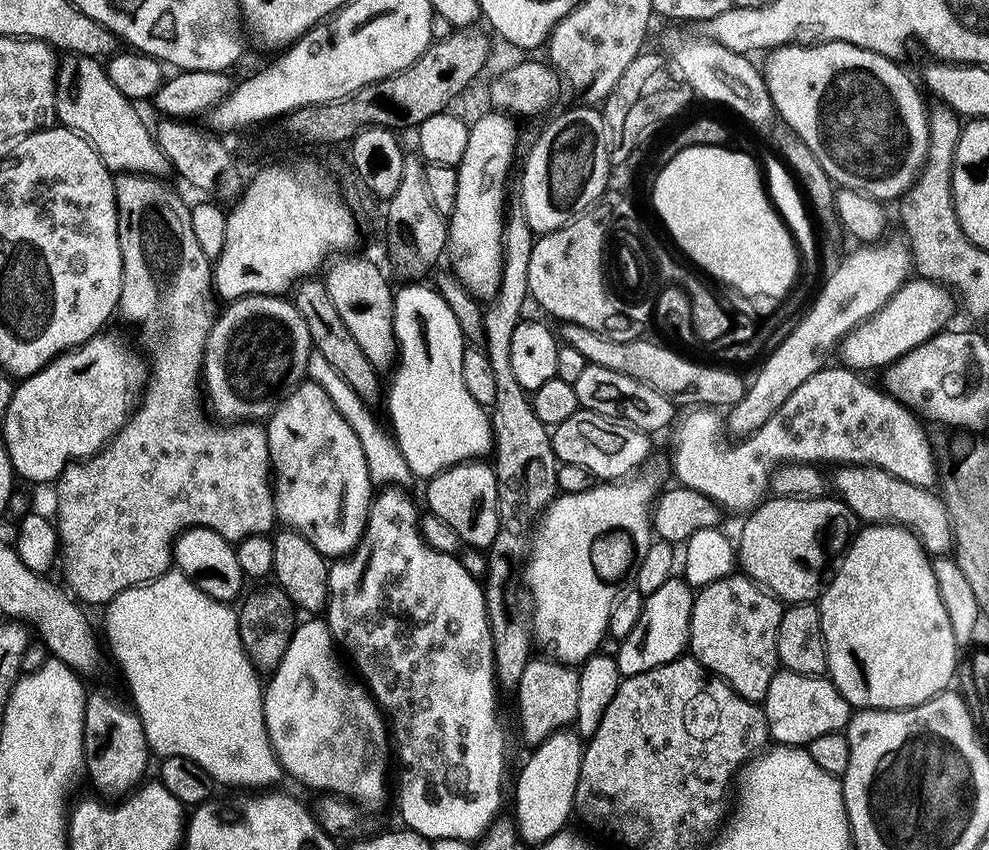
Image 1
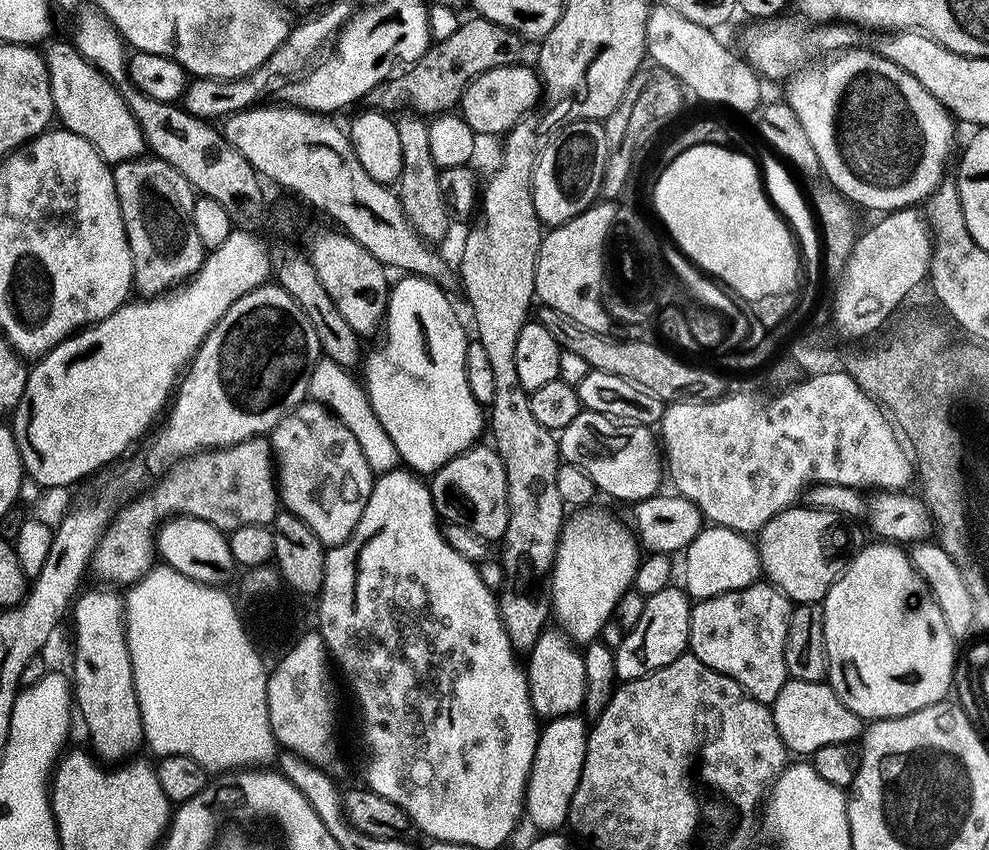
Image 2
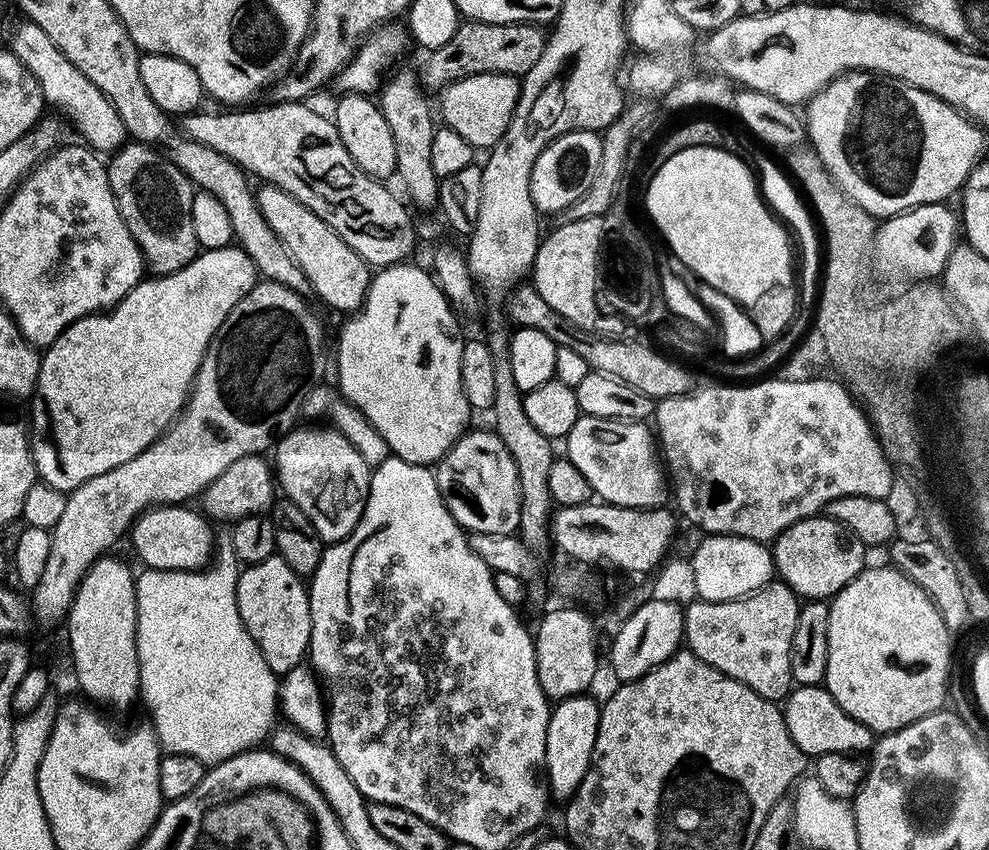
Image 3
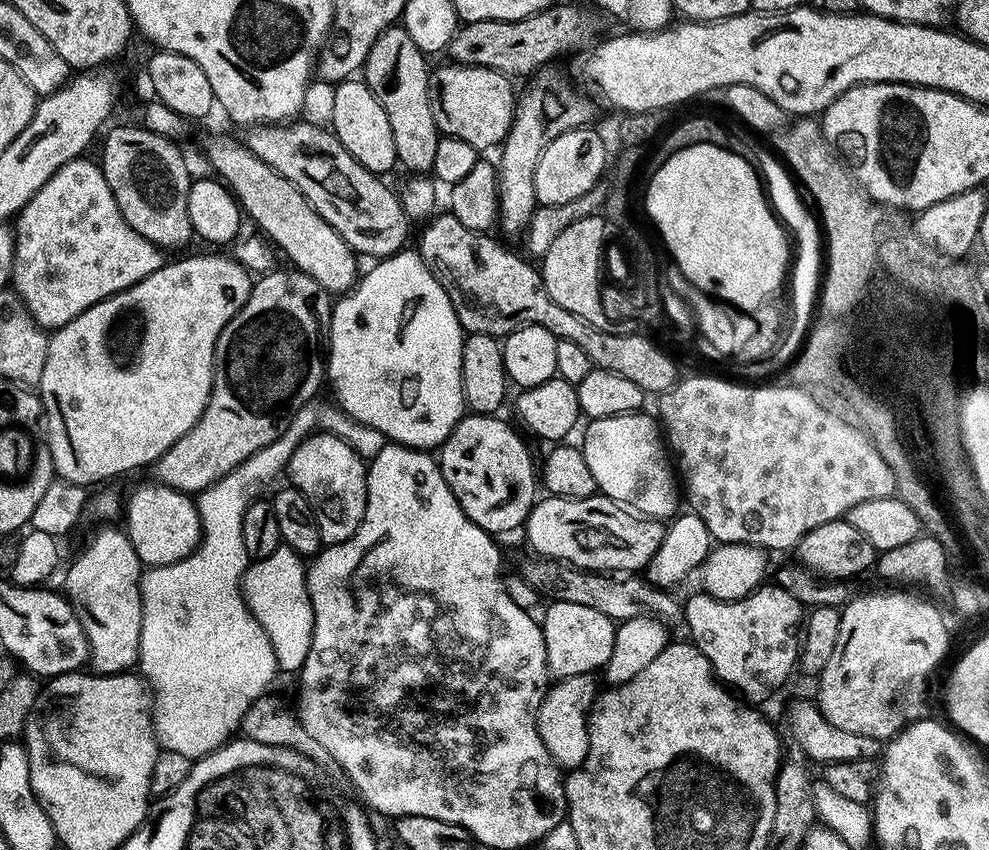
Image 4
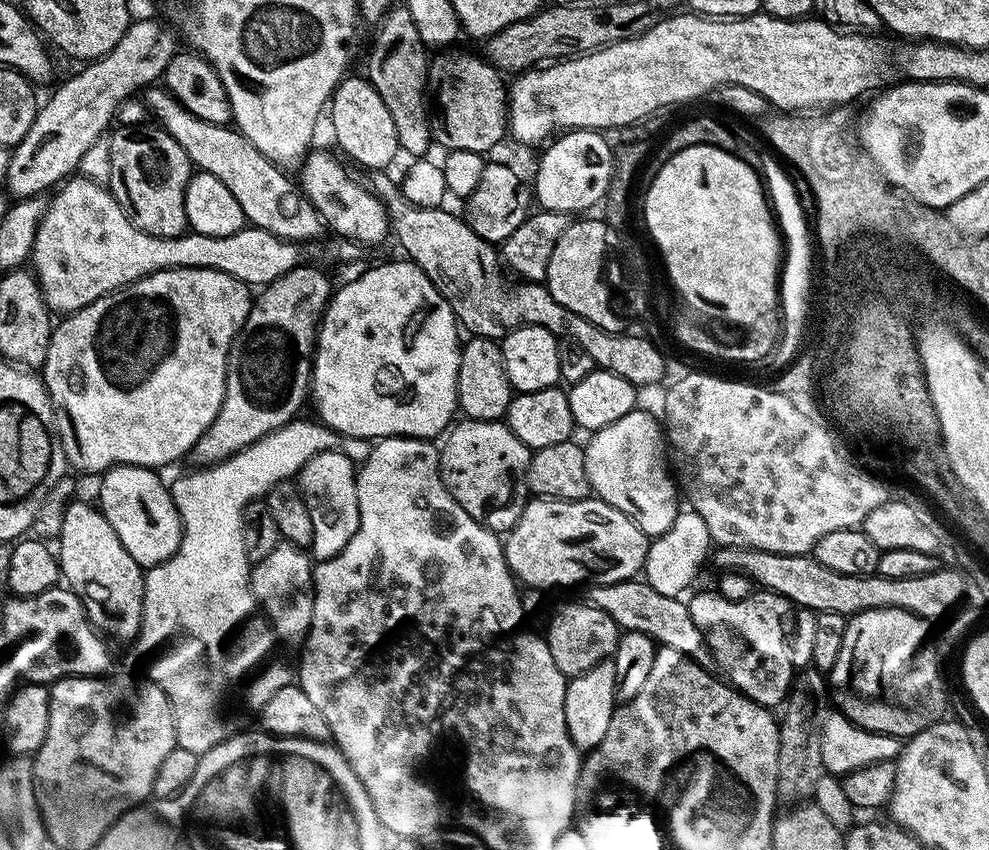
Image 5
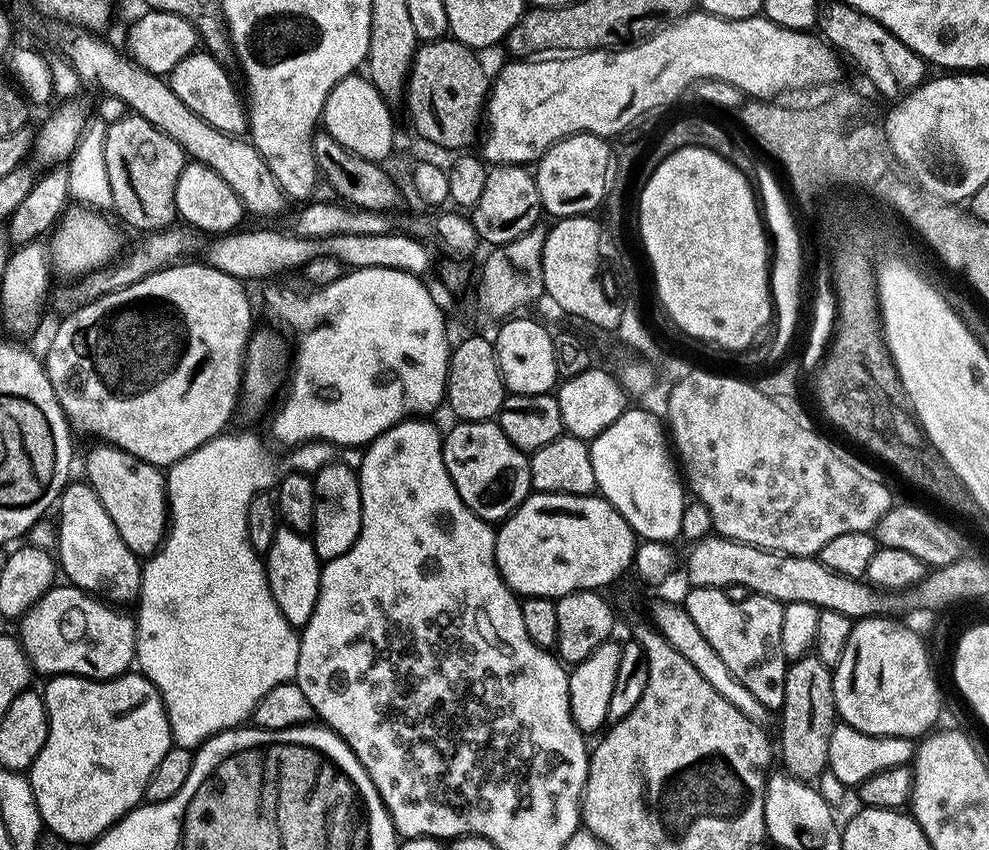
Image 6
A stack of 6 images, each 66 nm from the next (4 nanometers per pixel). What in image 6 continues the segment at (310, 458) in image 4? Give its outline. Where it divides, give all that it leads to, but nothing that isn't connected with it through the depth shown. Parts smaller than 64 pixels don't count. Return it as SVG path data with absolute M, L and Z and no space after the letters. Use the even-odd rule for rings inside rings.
M342 463L327 464L315 473L312 485L316 495L314 506L314 522L310 539L316 547L316 555L321 561L333 560L336 556L346 554L350 546L360 537L360 482L357 473Z

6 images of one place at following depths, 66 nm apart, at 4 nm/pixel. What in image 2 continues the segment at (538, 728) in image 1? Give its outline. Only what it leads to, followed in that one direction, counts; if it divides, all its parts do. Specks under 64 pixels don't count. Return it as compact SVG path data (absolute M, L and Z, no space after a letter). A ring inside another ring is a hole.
M545 630L526 653L526 671L530 702L537 717L545 721L557 720L559 716L571 716L584 707L586 694L586 666L584 653L563 631Z

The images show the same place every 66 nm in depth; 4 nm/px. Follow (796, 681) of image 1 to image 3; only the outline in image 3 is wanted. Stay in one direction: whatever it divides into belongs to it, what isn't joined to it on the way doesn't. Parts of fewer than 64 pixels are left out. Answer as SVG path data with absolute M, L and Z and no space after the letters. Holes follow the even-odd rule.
M815 684L793 687L782 704L786 730L805 756L815 758L835 752L855 752L864 754L873 747L874 733L862 722L850 718L846 710L828 693L827 688Z

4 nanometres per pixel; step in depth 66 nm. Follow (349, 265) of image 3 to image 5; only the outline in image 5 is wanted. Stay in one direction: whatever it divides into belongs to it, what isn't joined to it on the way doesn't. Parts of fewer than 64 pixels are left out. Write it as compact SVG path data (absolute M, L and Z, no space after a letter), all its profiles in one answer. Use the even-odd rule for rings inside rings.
M163 86L149 87L143 93L142 100L147 105L147 111L150 113L151 119L156 119L153 121L163 128L166 134L170 134L170 138L174 138L174 142L178 142L178 146L182 146L182 150L186 150L188 160L192 165L201 172L214 174L214 178L218 178L218 182L224 183L226 190L230 190L230 194L234 194L238 206L242 206L242 214L249 225L266 230L270 234L279 236L282 240L297 242L312 240L320 231L325 231L326 225L320 219L320 213L316 211L316 207L310 203L303 191L297 187L293 177L291 180L284 173L287 171L283 167L268 160L243 134L237 132L235 127L228 124L206 122L202 118L190 114L190 110L186 110L186 106L182 106L182 102L174 99L172 93Z

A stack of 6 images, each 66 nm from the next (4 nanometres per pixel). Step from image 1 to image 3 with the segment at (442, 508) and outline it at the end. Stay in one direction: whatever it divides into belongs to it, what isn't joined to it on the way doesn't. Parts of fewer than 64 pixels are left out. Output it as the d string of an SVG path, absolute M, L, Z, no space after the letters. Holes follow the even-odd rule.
M465 431L456 445L435 465L436 485L442 494L442 502L465 533L513 535L520 526L520 483L514 458L510 458L510 450L506 450L502 438L495 431L472 431Z

